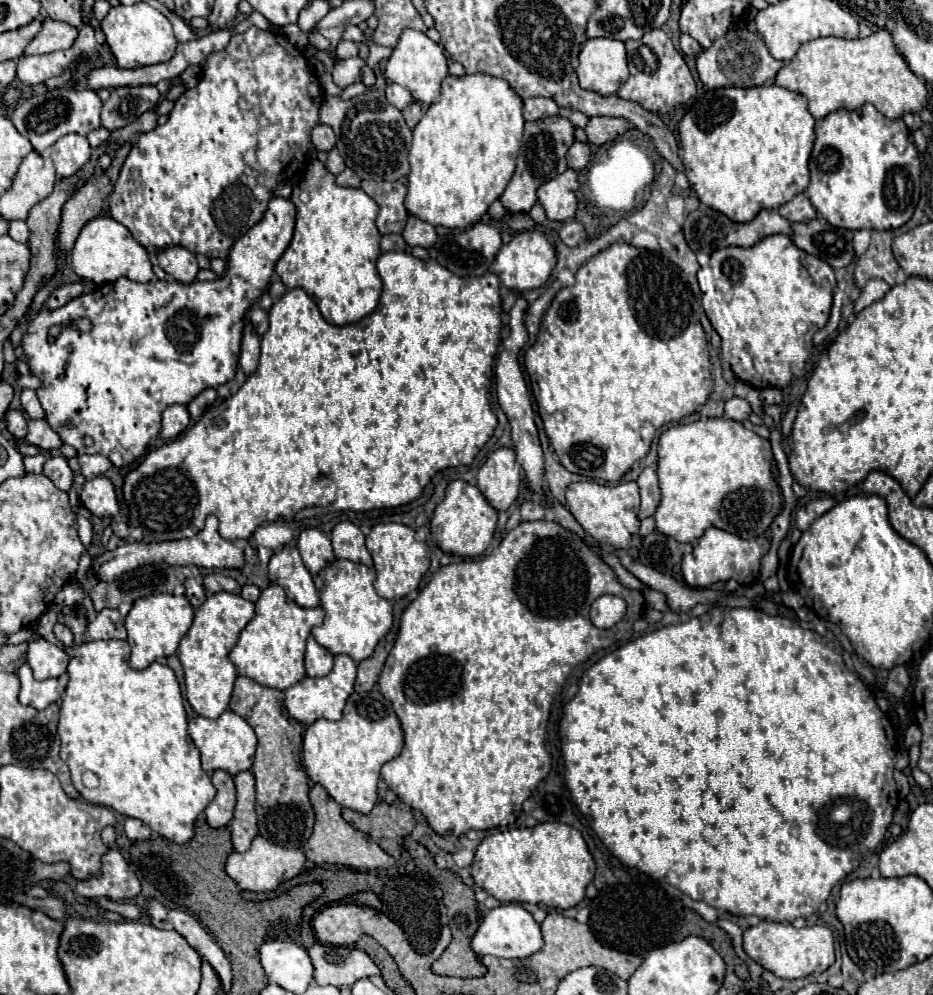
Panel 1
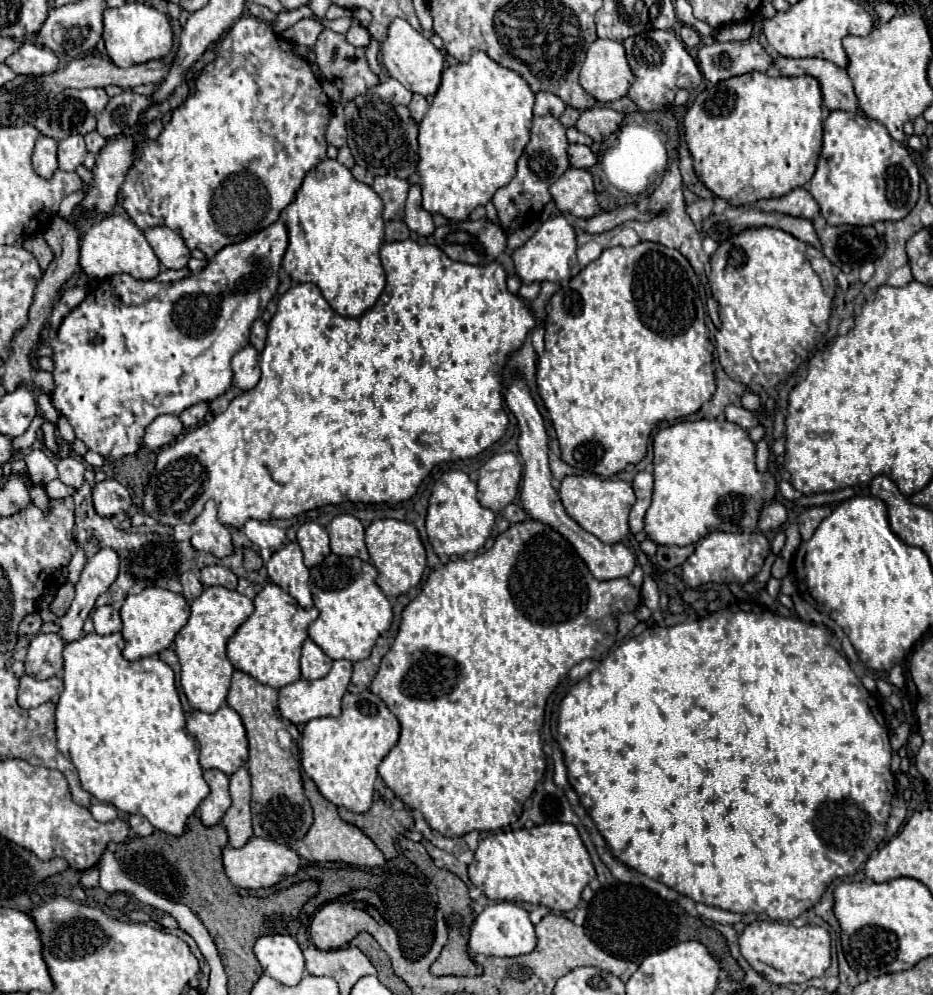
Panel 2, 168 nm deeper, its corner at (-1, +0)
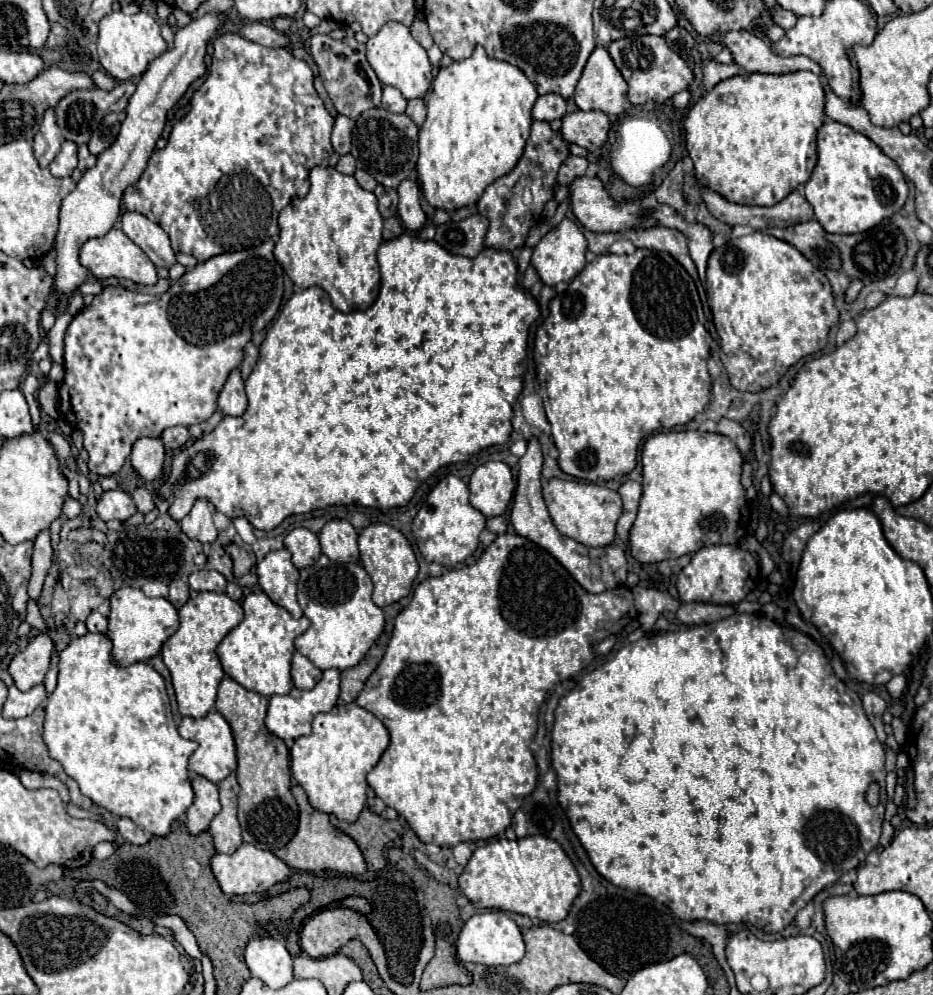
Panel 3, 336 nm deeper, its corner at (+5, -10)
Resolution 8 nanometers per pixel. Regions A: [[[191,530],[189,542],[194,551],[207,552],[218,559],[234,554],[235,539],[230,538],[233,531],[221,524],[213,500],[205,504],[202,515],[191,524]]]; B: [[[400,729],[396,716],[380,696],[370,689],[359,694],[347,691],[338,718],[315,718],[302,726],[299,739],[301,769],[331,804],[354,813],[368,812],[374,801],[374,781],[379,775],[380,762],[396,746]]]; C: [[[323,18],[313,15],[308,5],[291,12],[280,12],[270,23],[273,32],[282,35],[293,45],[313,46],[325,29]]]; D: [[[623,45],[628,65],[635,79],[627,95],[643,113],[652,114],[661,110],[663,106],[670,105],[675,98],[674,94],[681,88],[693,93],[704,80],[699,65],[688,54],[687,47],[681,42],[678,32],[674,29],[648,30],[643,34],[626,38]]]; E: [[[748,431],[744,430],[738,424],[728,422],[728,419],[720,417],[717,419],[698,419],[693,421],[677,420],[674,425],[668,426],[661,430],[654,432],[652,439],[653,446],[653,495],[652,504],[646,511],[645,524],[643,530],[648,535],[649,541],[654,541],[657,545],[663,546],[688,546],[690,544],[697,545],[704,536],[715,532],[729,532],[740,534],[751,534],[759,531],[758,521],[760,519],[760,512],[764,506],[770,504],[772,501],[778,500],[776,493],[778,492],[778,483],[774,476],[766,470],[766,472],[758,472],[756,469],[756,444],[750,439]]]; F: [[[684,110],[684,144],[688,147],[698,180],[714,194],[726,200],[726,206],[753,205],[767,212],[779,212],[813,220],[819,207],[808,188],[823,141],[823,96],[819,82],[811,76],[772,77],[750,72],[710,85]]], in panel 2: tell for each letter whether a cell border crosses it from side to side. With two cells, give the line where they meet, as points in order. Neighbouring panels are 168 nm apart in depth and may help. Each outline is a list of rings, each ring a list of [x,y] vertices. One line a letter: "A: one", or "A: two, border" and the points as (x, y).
A: one
B: one
C: two, border (313, 15), (296, 21), (280, 34)
D: one
E: one
F: two, border (805, 187), (795, 187), (784, 195), (770, 199), (761, 199), (754, 205)

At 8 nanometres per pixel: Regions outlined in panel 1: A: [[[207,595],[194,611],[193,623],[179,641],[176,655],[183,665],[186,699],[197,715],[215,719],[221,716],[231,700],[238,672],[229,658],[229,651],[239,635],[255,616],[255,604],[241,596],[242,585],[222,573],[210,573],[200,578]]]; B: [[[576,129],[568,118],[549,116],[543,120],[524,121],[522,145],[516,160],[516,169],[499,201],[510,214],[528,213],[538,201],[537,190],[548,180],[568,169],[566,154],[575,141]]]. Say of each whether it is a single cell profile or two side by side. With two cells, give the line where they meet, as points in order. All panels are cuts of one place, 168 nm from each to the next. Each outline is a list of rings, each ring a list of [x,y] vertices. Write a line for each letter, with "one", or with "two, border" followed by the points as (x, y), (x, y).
A: two, border (208, 593), (224, 590), (240, 595)
B: one

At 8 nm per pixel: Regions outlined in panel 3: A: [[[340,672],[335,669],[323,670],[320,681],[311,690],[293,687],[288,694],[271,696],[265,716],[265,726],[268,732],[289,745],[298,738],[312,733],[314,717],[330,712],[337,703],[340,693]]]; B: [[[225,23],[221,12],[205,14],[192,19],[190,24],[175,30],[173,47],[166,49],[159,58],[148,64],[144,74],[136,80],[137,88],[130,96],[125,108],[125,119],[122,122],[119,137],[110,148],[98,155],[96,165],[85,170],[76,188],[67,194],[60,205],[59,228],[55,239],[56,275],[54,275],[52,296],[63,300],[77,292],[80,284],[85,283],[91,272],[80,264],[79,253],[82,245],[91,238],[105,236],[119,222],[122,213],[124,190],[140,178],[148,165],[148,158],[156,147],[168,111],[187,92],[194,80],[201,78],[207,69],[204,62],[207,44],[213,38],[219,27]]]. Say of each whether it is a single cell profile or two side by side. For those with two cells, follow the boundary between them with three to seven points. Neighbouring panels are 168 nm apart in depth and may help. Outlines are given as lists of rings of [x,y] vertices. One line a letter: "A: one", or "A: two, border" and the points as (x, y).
A: one
B: one

